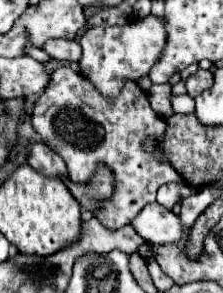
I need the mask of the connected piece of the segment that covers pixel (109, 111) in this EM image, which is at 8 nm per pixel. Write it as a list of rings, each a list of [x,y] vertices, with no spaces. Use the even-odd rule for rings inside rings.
[[[60,65],[50,73],[46,91],[34,103],[32,125],[42,141],[66,161],[68,177],[72,181],[90,179],[94,163],[110,165],[116,175],[116,191],[96,213],[96,217],[110,229],[128,225],[146,203],[156,201],[160,185],[176,179],[182,181],[170,163],[158,163],[142,149],[142,139],[162,137],[166,121],[154,113],[146,91],[142,91],[138,83],[128,83],[118,99],[102,99],[80,73],[68,65]]]

